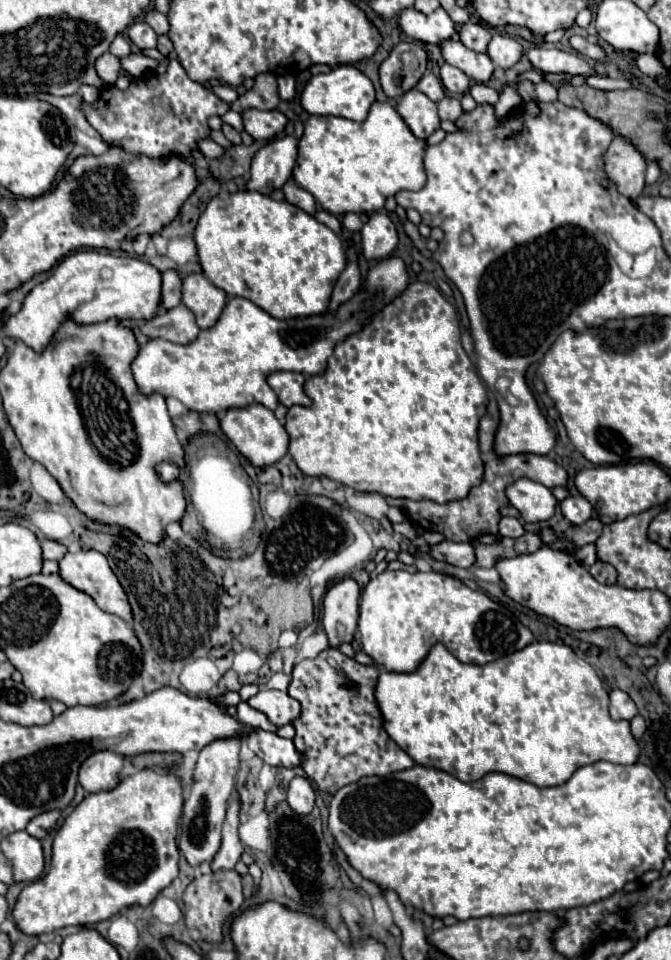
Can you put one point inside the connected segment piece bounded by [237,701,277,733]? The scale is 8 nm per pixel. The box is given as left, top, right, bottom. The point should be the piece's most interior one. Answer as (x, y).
(245, 714)

